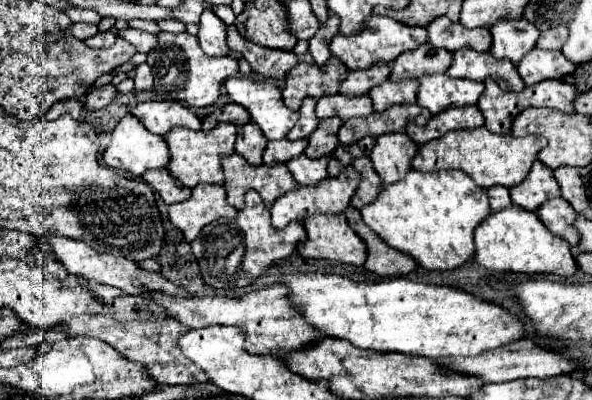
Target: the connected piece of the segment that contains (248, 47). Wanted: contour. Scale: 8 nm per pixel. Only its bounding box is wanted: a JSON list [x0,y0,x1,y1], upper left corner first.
[228,25,298,79]

